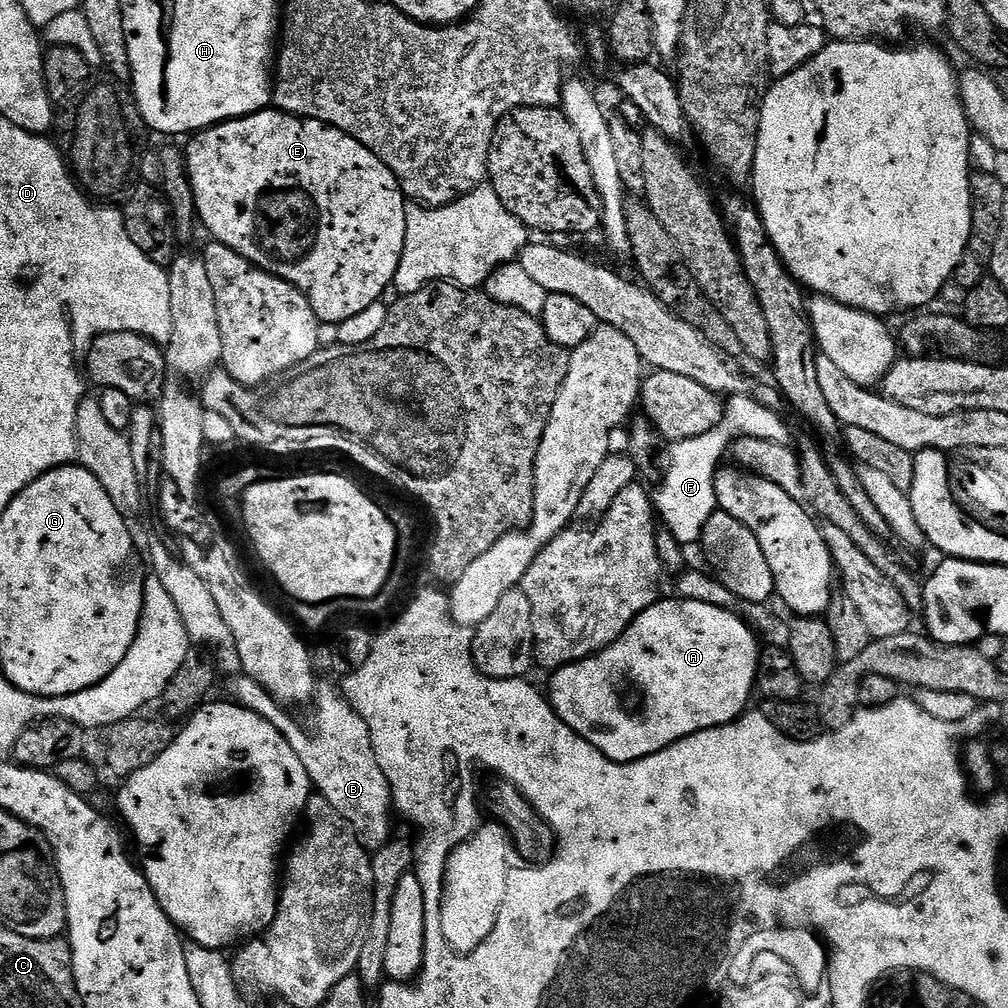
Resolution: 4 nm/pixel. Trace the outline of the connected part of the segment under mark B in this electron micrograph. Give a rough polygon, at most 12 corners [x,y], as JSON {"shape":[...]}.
{"shape":[[254,678],[231,699],[266,718],[369,853],[393,839],[370,726],[317,687],[312,729]]}

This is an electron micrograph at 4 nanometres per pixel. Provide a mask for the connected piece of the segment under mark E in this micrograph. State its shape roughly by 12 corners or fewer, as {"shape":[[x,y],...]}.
{"shape":[[279,110],[188,142],[215,243],[340,325],[393,287],[406,197]]}

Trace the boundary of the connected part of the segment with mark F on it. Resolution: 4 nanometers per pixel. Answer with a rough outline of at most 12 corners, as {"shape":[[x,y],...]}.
{"shape":[[752,394],[727,397],[719,426],[671,445],[654,492],[663,527],[701,543],[733,441],[789,439]]}

